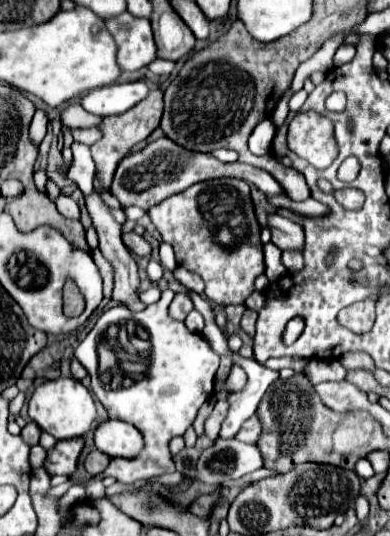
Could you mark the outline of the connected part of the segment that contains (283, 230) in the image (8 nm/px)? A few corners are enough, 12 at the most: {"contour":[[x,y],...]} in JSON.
{"contour":[[269,217],[271,241],[281,251],[303,251],[303,227]]}

